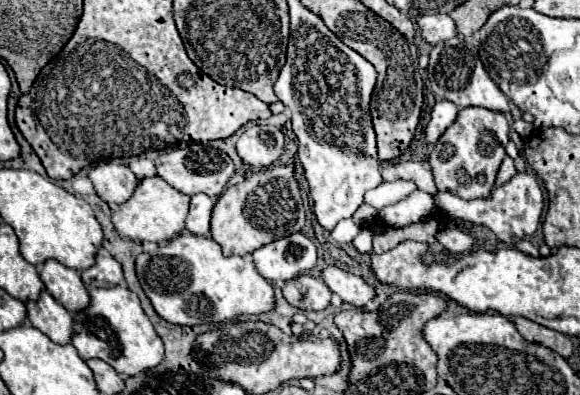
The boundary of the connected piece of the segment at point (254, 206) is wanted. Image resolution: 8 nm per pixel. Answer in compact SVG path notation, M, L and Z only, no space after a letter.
M284 164L284 166L272 166L268 170L256 172L248 176L242 184L230 186L224 190L224 194L216 200L214 210L212 210L212 220L210 220L210 232L212 240L222 246L222 252L226 256L246 256L278 238L286 238L294 232L300 232L304 228L304 206L300 198L300 186L294 174L294 166Z

